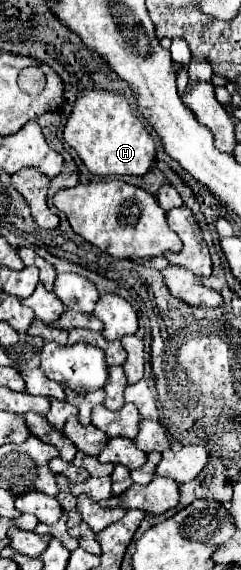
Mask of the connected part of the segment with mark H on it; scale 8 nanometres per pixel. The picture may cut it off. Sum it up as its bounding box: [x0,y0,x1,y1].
[64,91,156,175]

